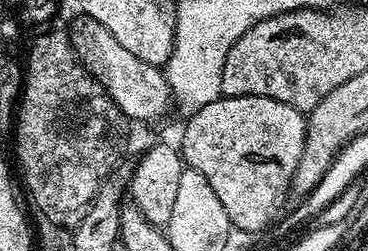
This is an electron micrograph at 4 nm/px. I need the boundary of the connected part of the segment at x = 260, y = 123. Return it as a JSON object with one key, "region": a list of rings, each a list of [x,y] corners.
{"region":[[[269,96],[222,97],[213,100],[213,104],[205,104],[196,114],[190,115],[186,122],[181,145],[184,163],[209,180],[209,188],[217,192],[217,200],[221,200],[236,231],[244,230],[247,234],[255,235],[266,231],[280,217],[279,209],[295,180],[307,135],[304,111],[289,104],[281,104],[281,100],[269,100]]]}

